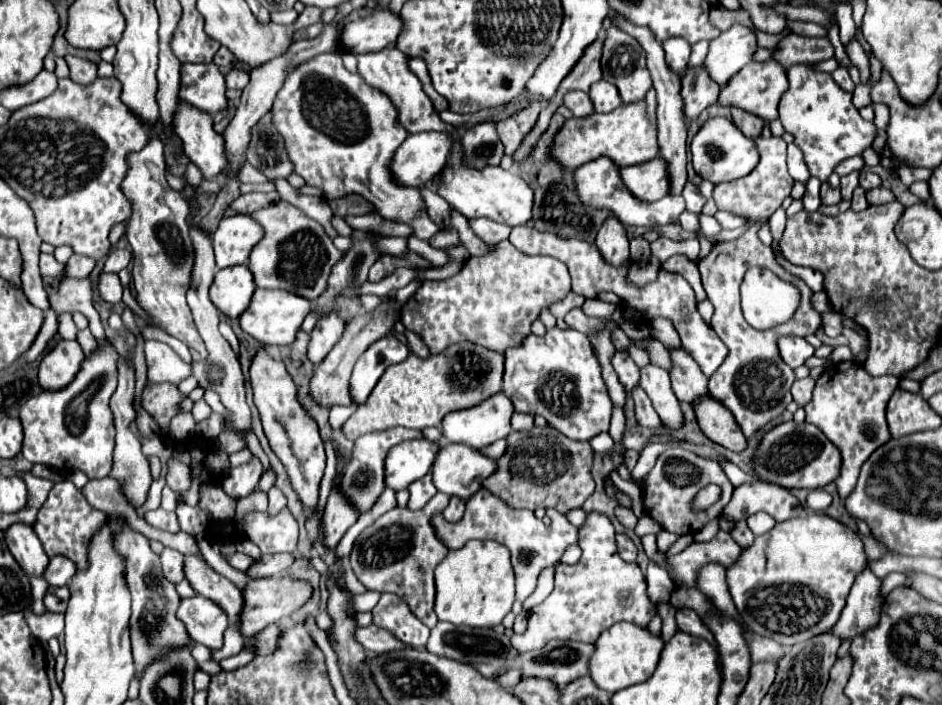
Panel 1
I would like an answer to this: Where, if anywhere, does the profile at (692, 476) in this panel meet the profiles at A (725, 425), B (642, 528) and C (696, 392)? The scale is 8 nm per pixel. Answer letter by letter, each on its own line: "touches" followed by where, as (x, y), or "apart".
A: apart
B: touches (655, 521)
C: apart

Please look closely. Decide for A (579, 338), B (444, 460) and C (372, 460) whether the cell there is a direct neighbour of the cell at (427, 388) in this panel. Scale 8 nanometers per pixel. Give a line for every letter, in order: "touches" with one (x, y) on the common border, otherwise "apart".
A: touches (503, 372)
B: apart
C: touches (385, 429)

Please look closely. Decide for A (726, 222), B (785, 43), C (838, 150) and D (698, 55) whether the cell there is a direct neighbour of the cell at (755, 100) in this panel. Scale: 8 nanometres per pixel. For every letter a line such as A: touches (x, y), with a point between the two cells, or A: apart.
A: apart
B: touches (780, 63)
C: touches (783, 93)
D: apart

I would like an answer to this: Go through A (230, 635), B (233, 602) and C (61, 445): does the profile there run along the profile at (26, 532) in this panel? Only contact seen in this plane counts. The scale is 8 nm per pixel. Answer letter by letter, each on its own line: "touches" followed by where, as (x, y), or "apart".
A: apart
B: apart
C: apart

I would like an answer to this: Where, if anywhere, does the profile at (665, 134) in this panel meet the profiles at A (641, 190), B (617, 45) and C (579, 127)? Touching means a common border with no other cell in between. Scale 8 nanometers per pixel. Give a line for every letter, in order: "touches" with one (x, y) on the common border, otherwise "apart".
A: touches (667, 171)
B: touches (641, 48)
C: touches (657, 140)

